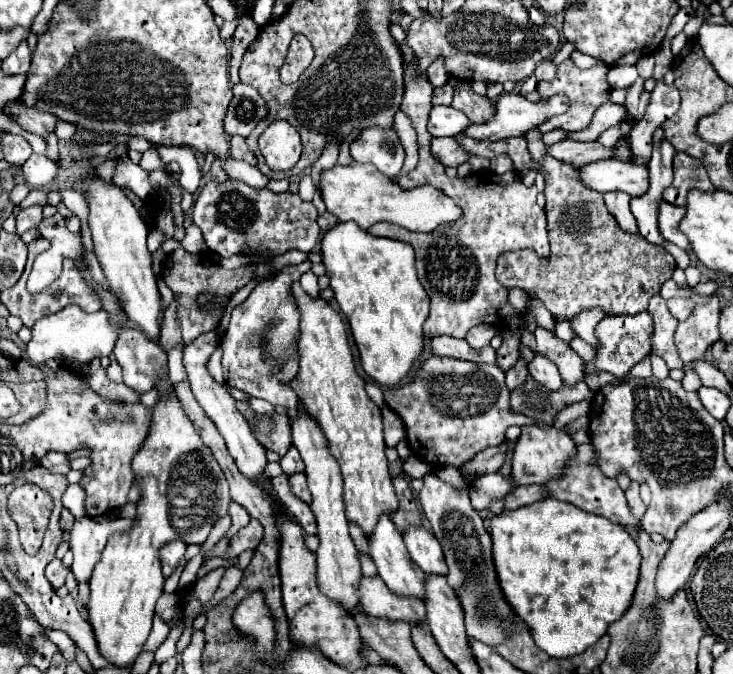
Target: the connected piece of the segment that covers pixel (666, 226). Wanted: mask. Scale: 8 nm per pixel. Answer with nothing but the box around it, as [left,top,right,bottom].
[658,201,688,249]

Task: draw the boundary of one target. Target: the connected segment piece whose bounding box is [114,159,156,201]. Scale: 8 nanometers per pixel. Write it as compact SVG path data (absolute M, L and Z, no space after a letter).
M122 159L118 163L114 183L118 187L130 187L144 201L150 199L150 193L156 193L156 189L152 189L152 185L148 183L148 173L140 165L134 165L130 159Z

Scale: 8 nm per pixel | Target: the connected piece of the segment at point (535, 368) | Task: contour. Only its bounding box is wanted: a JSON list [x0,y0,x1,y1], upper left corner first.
[528,353,562,389]

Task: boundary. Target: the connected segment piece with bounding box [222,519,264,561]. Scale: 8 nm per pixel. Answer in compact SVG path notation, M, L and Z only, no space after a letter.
M250 519L250 523L230 539L230 545L228 545L228 549L226 549L226 553L222 557L228 561L228 559L238 557L244 549L256 549L258 543L262 541L262 533L264 531L262 531L260 521Z

